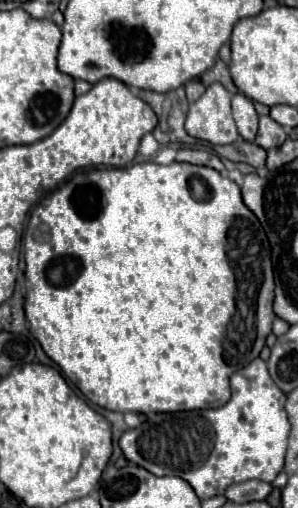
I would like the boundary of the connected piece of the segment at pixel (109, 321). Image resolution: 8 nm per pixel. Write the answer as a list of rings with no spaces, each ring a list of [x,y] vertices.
[[[140,162],[126,168],[104,168],[78,172],[62,186],[42,198],[28,220],[24,232],[24,260],[26,260],[26,298],[24,310],[30,322],[32,336],[40,342],[48,358],[66,374],[66,378],[96,406],[114,412],[180,412],[218,408],[230,400],[224,390],[226,378],[248,366],[264,348],[266,336],[272,332],[272,300],[274,300],[274,272],[270,268],[270,250],[266,234],[258,218],[246,208],[240,188],[220,176],[216,170],[194,164],[172,162],[168,166],[154,162]]]

